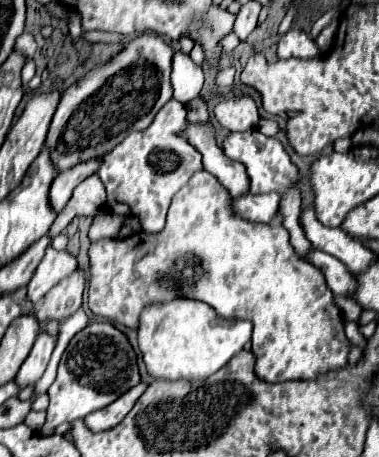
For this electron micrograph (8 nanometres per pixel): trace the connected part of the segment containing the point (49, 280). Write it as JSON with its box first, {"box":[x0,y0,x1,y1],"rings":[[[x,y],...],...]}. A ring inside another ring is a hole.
{"box":[27,246,77,304],"rings":[[[53,246],[47,248],[43,260],[39,262],[31,282],[27,284],[27,298],[33,304],[39,304],[43,296],[59,284],[59,280],[71,276],[77,270],[77,258],[69,250],[55,250]]]}

